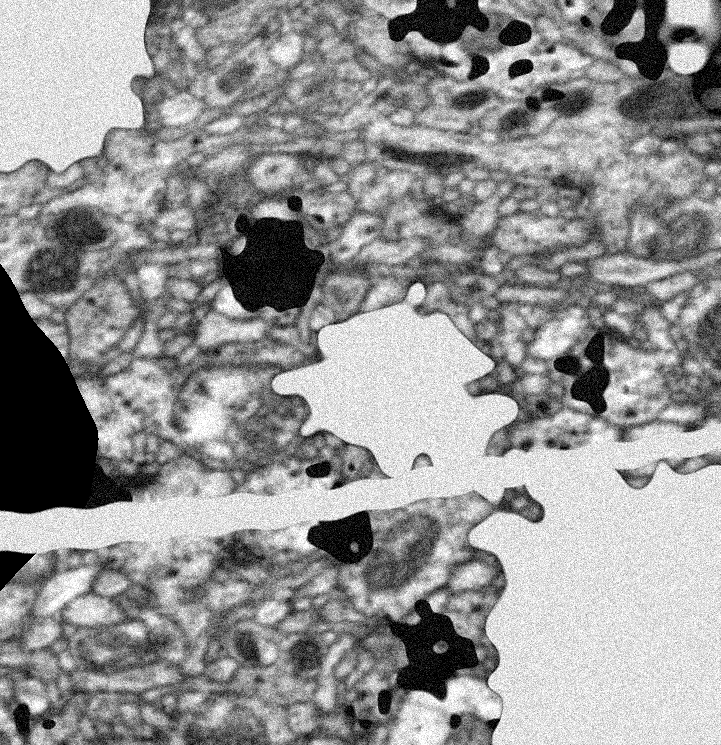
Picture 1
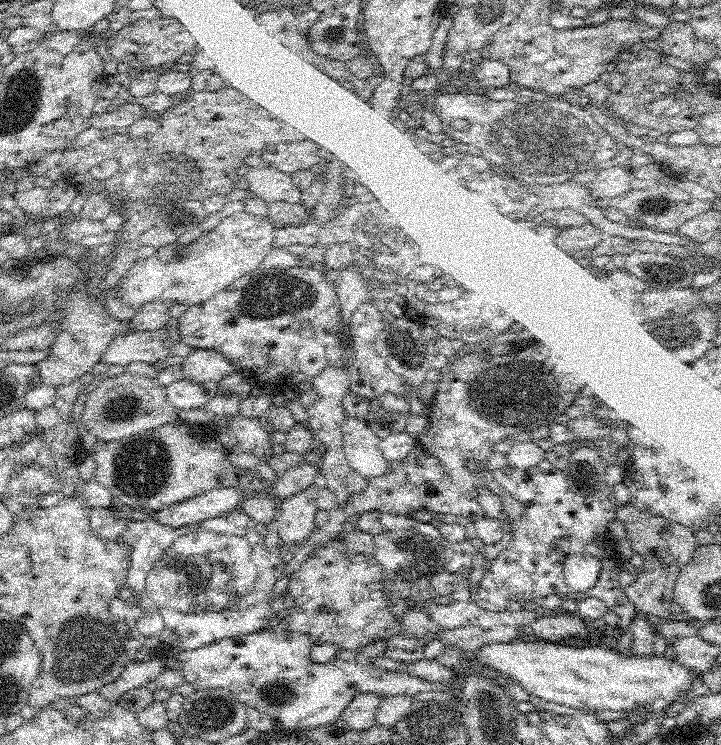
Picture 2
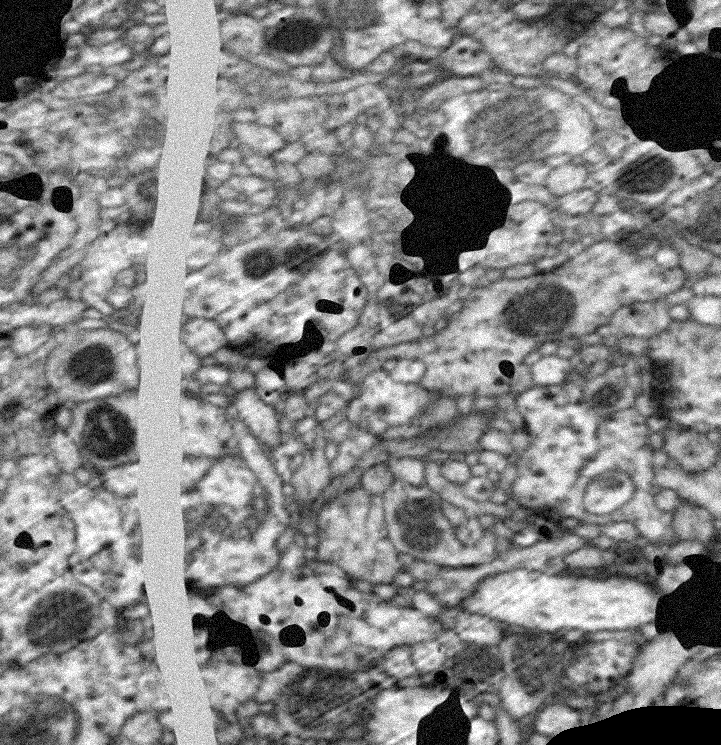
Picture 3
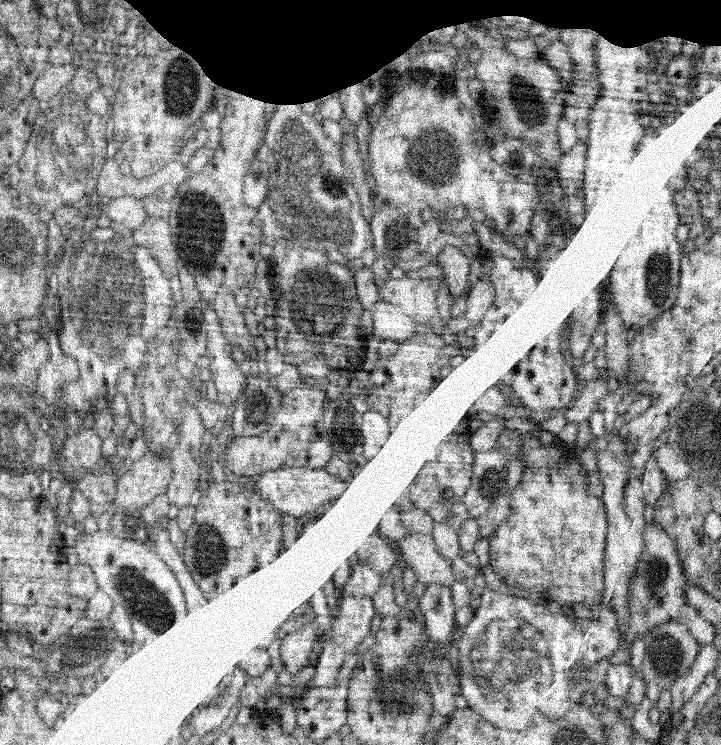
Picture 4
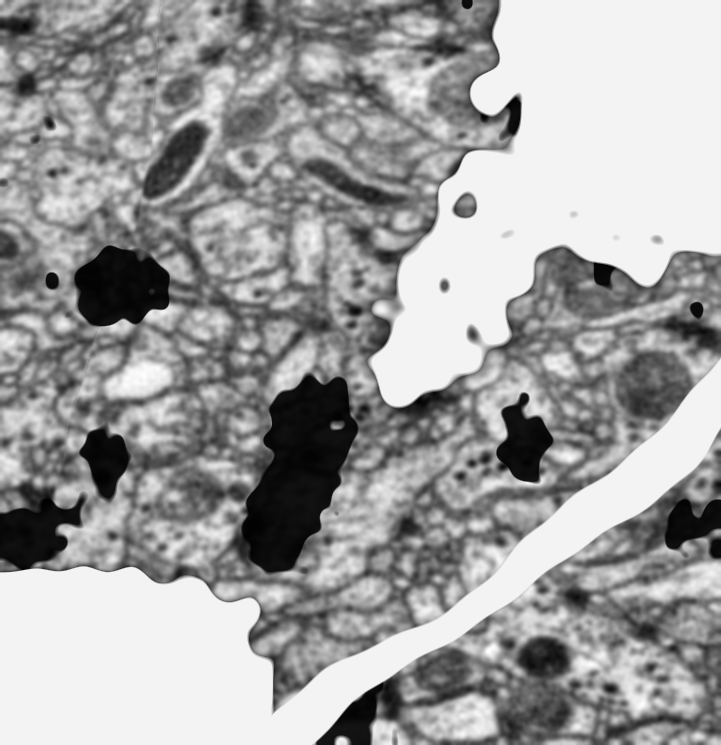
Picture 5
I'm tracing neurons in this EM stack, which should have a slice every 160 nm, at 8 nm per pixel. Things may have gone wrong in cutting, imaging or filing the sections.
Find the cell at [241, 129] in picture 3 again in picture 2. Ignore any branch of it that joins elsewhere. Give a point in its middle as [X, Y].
[269, 185]

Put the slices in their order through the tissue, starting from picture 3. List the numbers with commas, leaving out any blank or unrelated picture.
3, 2, 4, 5, 1

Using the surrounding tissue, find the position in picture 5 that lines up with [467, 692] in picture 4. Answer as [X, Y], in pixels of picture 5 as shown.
[156, 455]

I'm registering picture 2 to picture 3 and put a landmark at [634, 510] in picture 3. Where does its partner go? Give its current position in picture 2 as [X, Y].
[606, 589]

